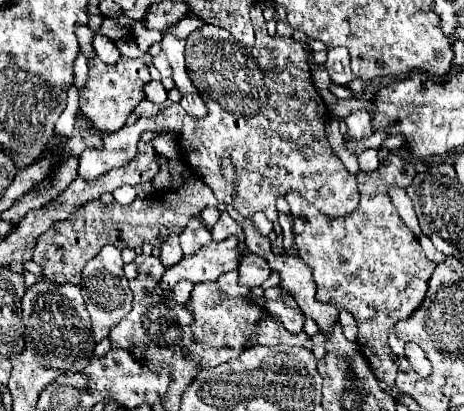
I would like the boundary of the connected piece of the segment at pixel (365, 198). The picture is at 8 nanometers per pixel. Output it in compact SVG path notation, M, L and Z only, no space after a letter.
M390 154L376 172L358 172L360 204L346 218L324 216L298 192L284 194L294 224L296 250L312 268L318 284L316 300L354 314L358 322L360 354L368 360L374 376L388 386L394 386L398 372L398 360L388 346L388 330L420 308L428 290L428 280L436 268L436 264L424 256L418 238L400 220L388 196L390 186L406 188L414 174L412 164L396 158L396 154Z

